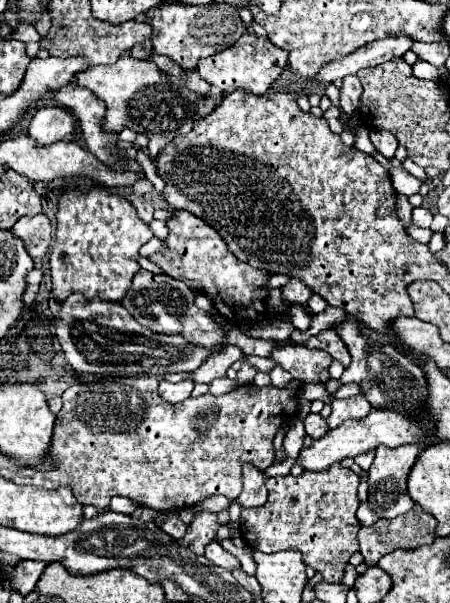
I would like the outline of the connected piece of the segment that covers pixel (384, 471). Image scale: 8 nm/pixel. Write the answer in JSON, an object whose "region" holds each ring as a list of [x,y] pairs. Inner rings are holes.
{"region":[[[420,442],[420,444],[406,444],[400,448],[378,448],[376,450],[376,458],[368,470],[368,482],[370,482],[370,490],[368,490],[368,506],[370,510],[374,510],[380,518],[396,518],[400,514],[406,514],[414,502],[406,492],[406,476],[412,470],[412,464],[416,462],[416,458],[420,456],[420,452],[424,450],[428,442]]]}

